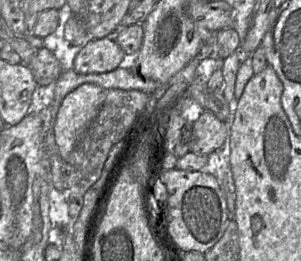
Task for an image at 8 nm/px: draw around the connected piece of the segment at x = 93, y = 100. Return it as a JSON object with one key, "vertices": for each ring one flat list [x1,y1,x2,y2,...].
{"vertices":[[84,83,63,99,54,123,60,157,65,161,97,116,104,101,104,89]]}

